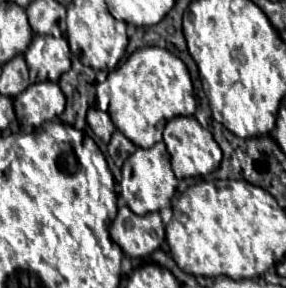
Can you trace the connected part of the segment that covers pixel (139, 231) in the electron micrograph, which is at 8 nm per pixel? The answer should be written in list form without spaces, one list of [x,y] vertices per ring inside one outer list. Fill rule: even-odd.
[[[126,205],[118,209],[118,215],[112,221],[108,233],[128,257],[146,257],[164,241],[164,225],[160,213],[136,215]]]

